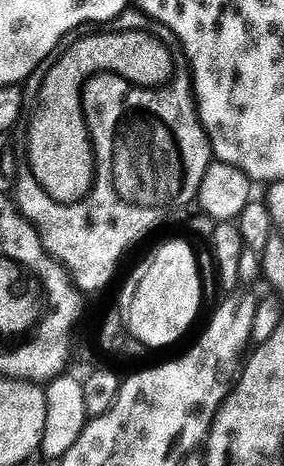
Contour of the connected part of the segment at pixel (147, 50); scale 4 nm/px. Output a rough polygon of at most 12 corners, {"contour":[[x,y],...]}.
{"contour":[[148,31],[74,42],[45,72],[29,159],[60,202],[91,178],[83,91],[101,75],[163,86]]}

